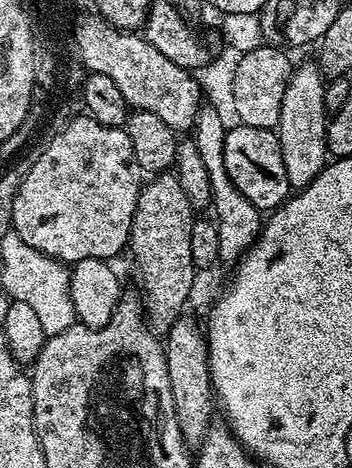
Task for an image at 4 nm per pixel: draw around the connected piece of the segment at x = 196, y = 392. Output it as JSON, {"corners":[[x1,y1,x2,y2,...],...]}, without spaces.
{"corners":[[181,315,167,328,168,341,163,342,166,371,170,375,170,391,174,395,174,413,178,415,178,427,182,431,184,445,189,451,199,450,210,428,208,420,214,409,212,376,208,362,208,338,205,330,192,317]]}

